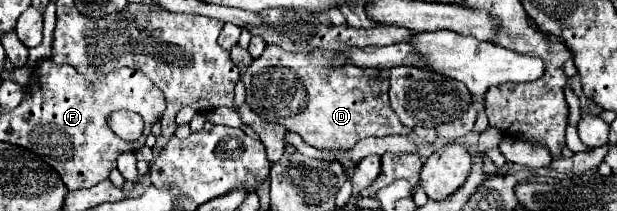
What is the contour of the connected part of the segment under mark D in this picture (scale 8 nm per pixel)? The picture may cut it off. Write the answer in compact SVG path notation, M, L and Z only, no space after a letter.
M276 44L266 46L264 54L254 58L240 76L246 86L248 106L264 120L278 122L286 130L300 134L306 144L326 150L350 150L368 136L410 132L390 108L384 70L360 68L352 62L332 66L334 60L336 50L316 48L310 52L286 52Z

